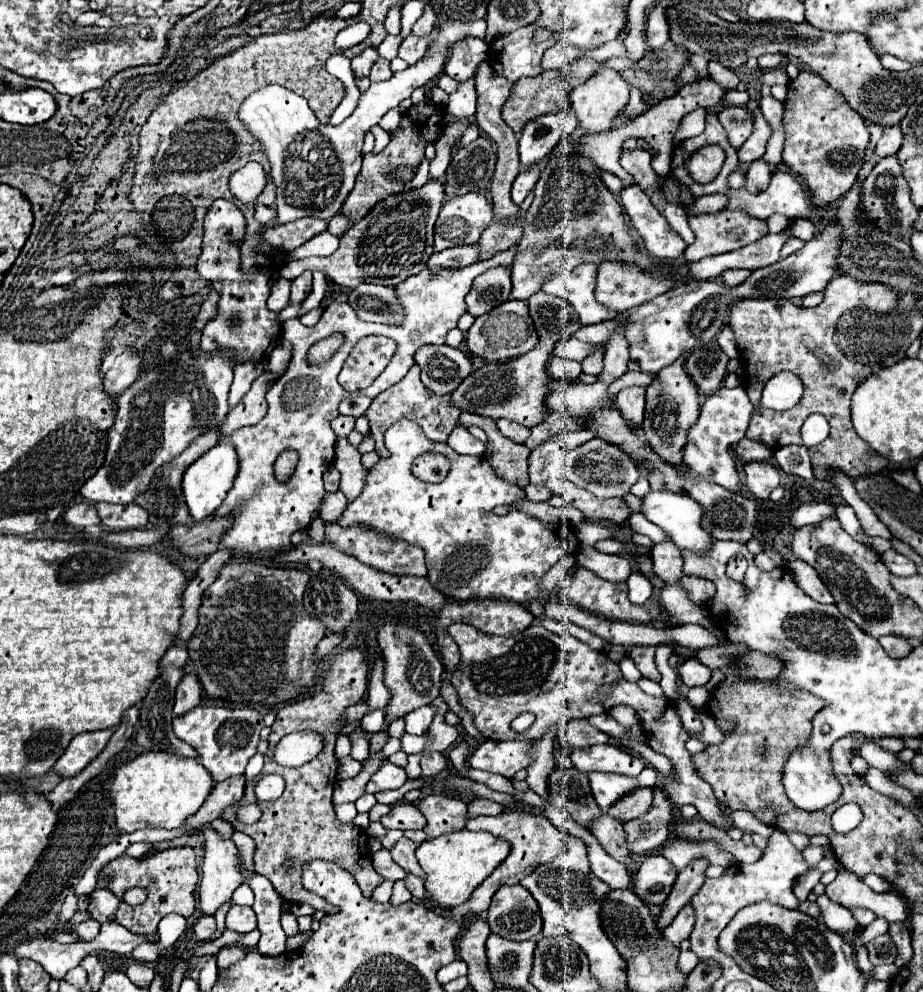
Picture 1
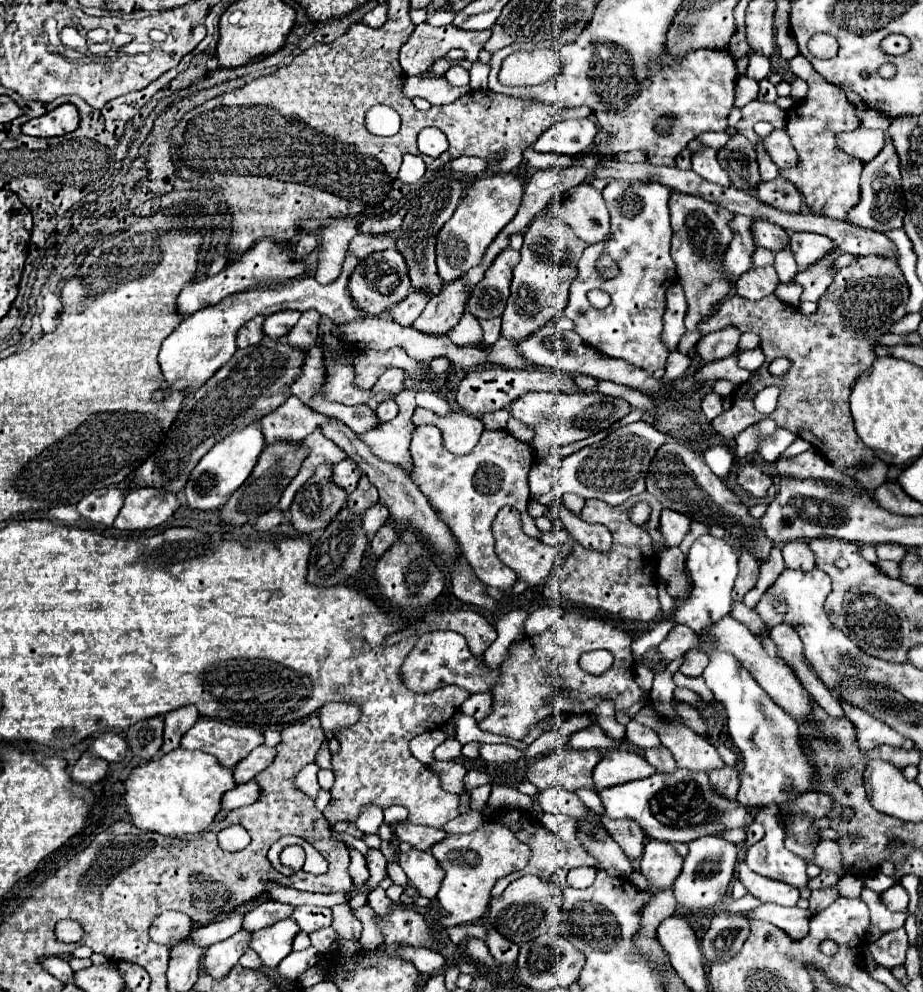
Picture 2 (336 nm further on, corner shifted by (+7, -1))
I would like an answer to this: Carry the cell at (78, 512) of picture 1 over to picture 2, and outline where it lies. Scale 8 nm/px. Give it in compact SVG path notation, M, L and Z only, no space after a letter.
M106 487L88 493L76 505L76 509L82 519L102 523L102 525L112 525L122 503L124 503L124 491L120 491L118 487Z

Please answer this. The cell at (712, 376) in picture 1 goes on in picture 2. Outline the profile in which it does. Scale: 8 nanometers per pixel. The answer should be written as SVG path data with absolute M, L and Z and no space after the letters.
M726 327L718 333L708 333L696 345L698 357L704 363L726 359L738 349L738 339L740 339L740 331L736 327L732 327L732 329Z

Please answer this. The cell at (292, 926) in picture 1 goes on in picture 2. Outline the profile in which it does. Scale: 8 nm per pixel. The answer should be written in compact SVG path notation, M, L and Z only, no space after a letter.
M282 919L272 927L252 933L252 949L260 955L264 967L276 967L290 951L292 939L298 933L298 927L292 919Z

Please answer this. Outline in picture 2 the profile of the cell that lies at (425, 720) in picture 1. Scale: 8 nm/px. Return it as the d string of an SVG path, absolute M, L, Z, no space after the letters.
M446 739L444 743L434 749L434 757L436 757L438 761L458 759L458 757L460 757L460 751L462 751L462 745L460 745L456 739Z

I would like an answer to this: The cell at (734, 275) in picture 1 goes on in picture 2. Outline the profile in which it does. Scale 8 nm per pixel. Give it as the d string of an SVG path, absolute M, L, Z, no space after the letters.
M766 265L766 267L748 269L734 283L734 289L736 289L736 295L756 301L756 299L762 299L762 297L774 293L778 283L780 283L780 279L778 279L778 273L776 273L774 265Z

